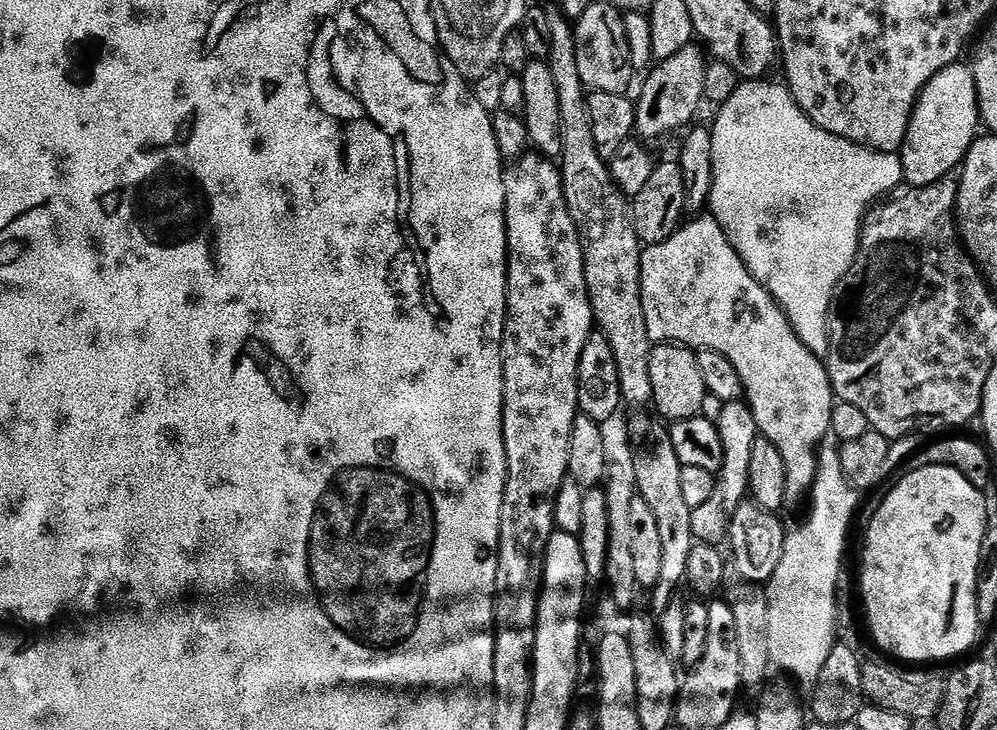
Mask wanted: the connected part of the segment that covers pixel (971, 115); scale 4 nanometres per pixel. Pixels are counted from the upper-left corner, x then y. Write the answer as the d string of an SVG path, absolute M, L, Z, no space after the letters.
M957 62L946 66L946 70L934 74L934 78L930 78L930 82L922 89L920 97L916 100L916 108L912 111L912 117L908 123L904 145L898 153L902 162L904 180L914 188L930 186L946 174L957 171L963 165L970 146L977 140L976 127L979 129L981 124L980 103L976 97L976 83L971 67L967 63Z

